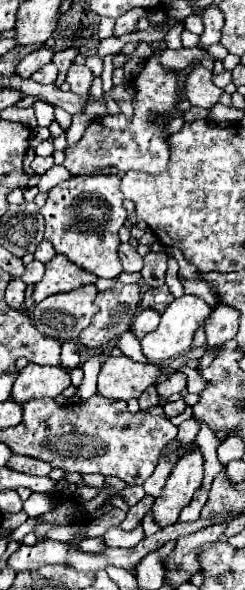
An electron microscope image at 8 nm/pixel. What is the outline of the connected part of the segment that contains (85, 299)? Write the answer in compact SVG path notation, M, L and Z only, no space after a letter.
M93 284L47 296L33 308L31 322L35 328L59 342L77 340L77 336L91 324L97 312L97 288Z

